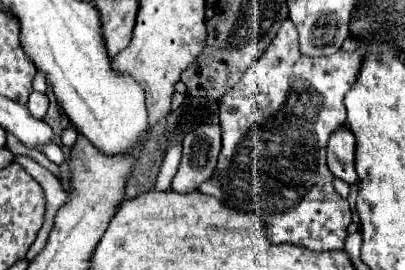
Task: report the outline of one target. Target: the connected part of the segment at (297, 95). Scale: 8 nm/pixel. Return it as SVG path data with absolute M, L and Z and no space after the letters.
M285 20L277 32L277 36L273 38L273 42L269 44L267 52L261 54L261 58L257 58L249 70L245 72L245 76L241 76L241 80L221 98L219 106L221 106L221 130L223 130L223 146L221 146L221 154L219 154L219 162L217 162L217 168L215 168L215 176L211 176L209 180L205 180L201 186L199 186L199 192L201 194L207 194L207 196L213 196L217 198L219 202L223 202L227 208L231 210L237 210L237 212L253 212L257 216L263 218L265 224L269 224L269 242L273 244L281 244L281 242L289 242L289 244L297 244L297 246L303 246L303 248L309 248L309 250L315 250L315 252L331 252L331 250L343 250L343 242L345 242L345 236L347 236L347 226L351 222L351 208L349 208L349 202L343 200L335 188L333 188L333 176L327 168L327 142L329 142L329 136L333 134L333 130L341 128L345 122L347 122L347 114L345 114L345 104L343 104L343 98L345 94L351 90L351 86L355 84L357 76L359 76L359 70L361 70L361 64L363 64L363 58L367 54L377 54L379 48L375 44L361 44L359 50L355 52L345 52L345 50L339 50L335 52L333 56L329 58L317 58L313 60L311 56L303 56L301 50L299 50L299 42L297 42L297 30L293 26L291 20Z

